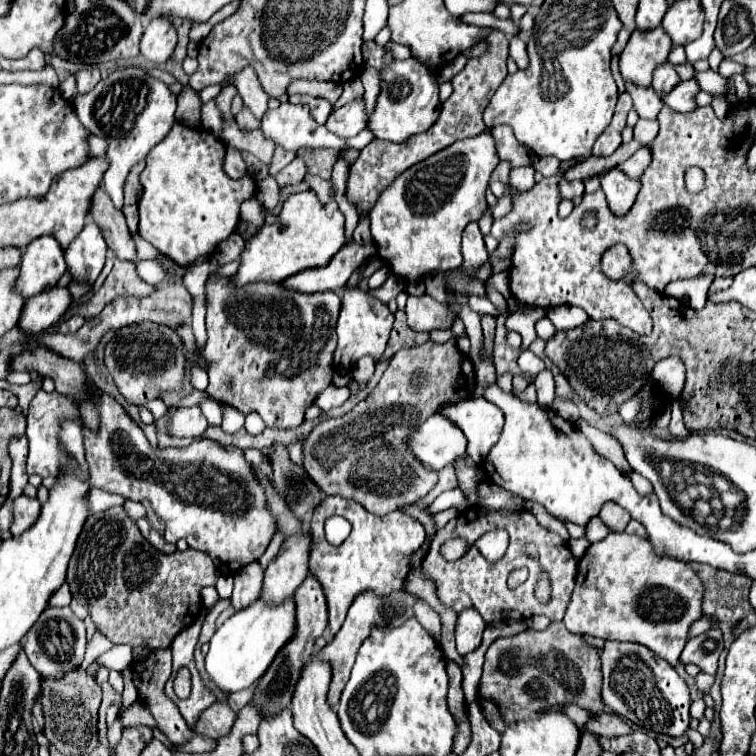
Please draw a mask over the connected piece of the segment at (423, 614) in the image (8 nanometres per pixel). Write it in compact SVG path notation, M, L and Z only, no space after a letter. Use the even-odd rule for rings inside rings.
M423 598L415 600L413 610L415 610L415 618L423 624L423 628L439 642L439 638L441 638L441 620L439 620L439 614Z

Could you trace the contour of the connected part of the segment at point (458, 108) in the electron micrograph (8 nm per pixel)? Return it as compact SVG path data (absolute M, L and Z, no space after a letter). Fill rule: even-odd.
M493 30L491 38L487 38L489 42L489 52L483 54L481 58L473 58L465 64L465 68L451 80L453 84L453 94L449 100L445 100L441 104L441 112L437 122L421 132L415 134L411 138L407 138L401 144L395 142L387 142L387 140L373 140L371 144L367 144L361 150L361 156L357 158L357 162L349 168L349 178L347 178L347 200L357 208L357 212L361 216L367 216L369 210L375 206L377 198L381 196L381 192L393 184L393 180L403 174L407 168L411 168L413 164L429 158L431 154L435 154L437 150L443 150L445 146L453 144L455 140L461 138L469 138L475 136L479 132L483 132L485 122L483 122L483 110L487 108L489 100L493 98L493 94L497 92L497 86L505 80L507 76L507 46L509 40L505 38L503 32Z

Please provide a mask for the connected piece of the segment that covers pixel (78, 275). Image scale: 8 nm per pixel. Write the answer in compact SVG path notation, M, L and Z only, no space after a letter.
M95 222L87 224L65 250L67 272L71 274L73 282L93 284L105 264L105 252L107 244L99 226L95 226Z

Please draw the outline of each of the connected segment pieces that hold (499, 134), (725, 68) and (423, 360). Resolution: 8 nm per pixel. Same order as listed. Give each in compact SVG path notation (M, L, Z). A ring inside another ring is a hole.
M495 126L495 128L491 128L491 132L495 136L497 154L501 160L509 160L513 168L531 164L531 150L527 146L523 148L523 144L519 144L515 134L511 132L511 126Z
M725 58L721 64L719 64L719 74L725 76L725 78L731 78L733 74L741 74L745 68L737 62L733 62L731 58Z
M451 338L445 344L437 344L429 340L421 346L401 348L391 358L391 364L385 370L377 388L365 400L361 400L345 416L323 420L313 428L313 432L305 438L303 466L307 474L313 478L313 482L321 490L325 490L325 494L339 494L343 498L355 500L367 506L367 510L375 514L387 514L391 510L399 510L409 504L415 504L437 484L439 472L413 456L413 452L409 450L409 436L441 406L469 400L473 396L473 390L475 390L475 368L473 368L473 362L459 350L457 338ZM415 368L425 370L425 388L421 390L409 388L409 376Z

